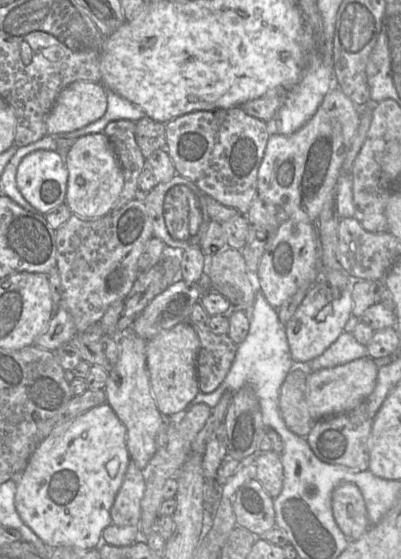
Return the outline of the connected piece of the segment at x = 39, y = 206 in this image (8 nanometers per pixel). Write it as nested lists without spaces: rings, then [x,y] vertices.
[[[40,149],[23,158],[16,183],[23,197],[40,214],[46,214],[65,202],[68,170],[58,151]]]

